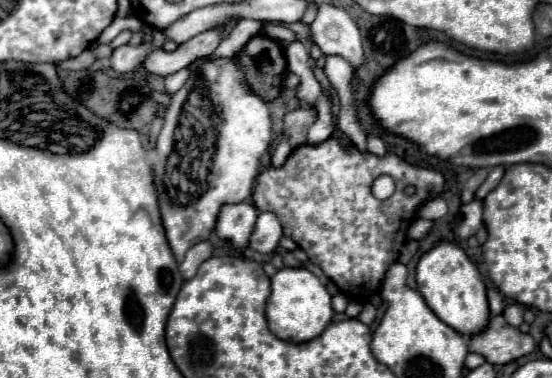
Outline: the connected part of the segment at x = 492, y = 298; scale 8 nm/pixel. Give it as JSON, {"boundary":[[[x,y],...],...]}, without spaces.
{"boundary":[[[494,287],[488,289],[488,307],[490,307],[490,315],[500,315],[504,311],[502,295]]]}

